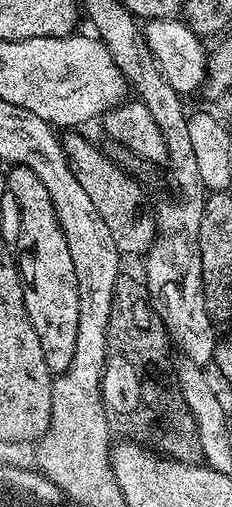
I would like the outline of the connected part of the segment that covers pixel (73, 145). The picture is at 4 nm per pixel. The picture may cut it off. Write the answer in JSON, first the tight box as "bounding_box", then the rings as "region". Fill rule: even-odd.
{"bounding_box":[61,131,156,256],"region":[[[68,131],[61,136],[63,151],[67,155],[74,177],[89,194],[94,209],[101,214],[102,221],[105,222],[120,253],[125,256],[147,254],[156,240],[156,221],[149,212],[142,213],[144,199],[137,181],[80,134],[82,133],[78,131]]]}

